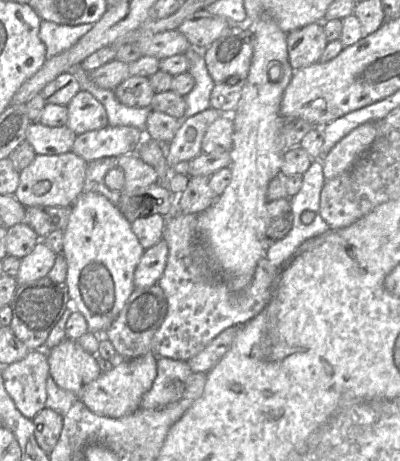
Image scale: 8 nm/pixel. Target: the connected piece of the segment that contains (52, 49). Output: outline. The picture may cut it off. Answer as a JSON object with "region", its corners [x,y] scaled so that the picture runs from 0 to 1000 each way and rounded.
{"region":[[[105,43],[98,82],[115,102],[115,124],[128,126],[178,104],[235,52],[158,54]]]}

